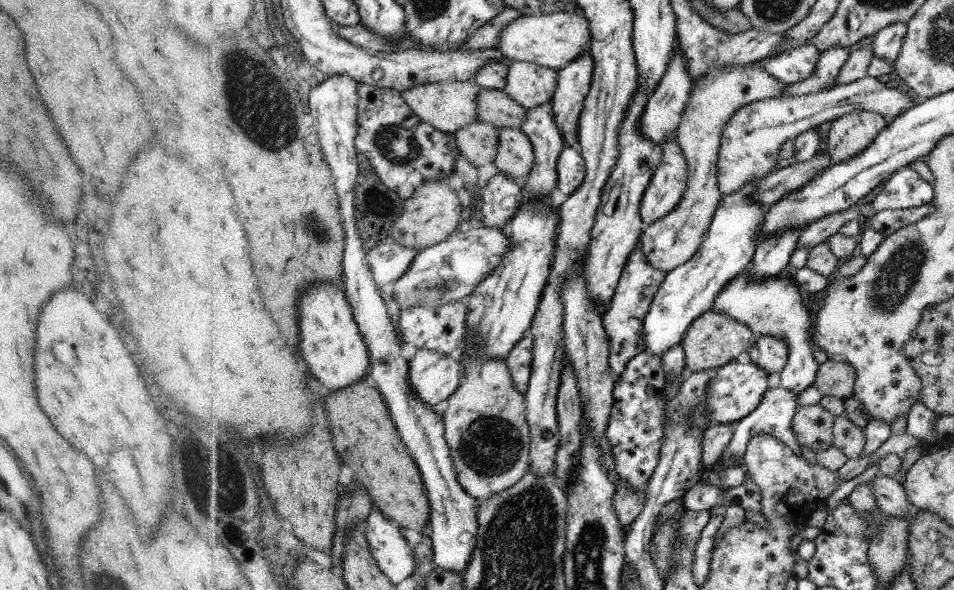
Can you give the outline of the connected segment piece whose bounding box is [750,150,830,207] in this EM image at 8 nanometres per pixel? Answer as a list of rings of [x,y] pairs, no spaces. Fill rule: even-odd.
[[[824,150],[817,152],[806,162],[797,162],[787,167],[776,168],[763,178],[756,190],[750,194],[754,202],[770,206],[790,194],[796,188],[810,182],[818,172],[823,172],[830,165],[830,156]]]

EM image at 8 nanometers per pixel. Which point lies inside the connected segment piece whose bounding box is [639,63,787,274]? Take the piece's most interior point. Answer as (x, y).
(668, 243)

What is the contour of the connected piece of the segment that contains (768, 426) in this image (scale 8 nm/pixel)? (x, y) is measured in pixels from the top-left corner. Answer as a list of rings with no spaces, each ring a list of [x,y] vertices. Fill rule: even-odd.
[[[780,386],[777,388],[769,388],[764,392],[760,404],[758,404],[748,416],[745,416],[742,420],[734,424],[732,438],[723,450],[716,466],[722,469],[734,466],[740,458],[743,458],[750,438],[754,438],[754,436],[758,436],[758,434],[768,434],[768,436],[774,436],[774,438],[780,439],[780,442],[787,443],[793,452],[801,456],[801,447],[796,441],[794,430],[792,430],[792,418],[794,418],[798,396],[800,396],[800,394],[796,394],[796,392],[786,390],[786,388]]]

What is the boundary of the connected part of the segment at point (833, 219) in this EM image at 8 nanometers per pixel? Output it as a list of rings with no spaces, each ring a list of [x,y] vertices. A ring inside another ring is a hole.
[[[852,206],[848,210],[836,212],[836,214],[828,214],[820,220],[816,220],[813,224],[804,227],[800,238],[798,238],[798,248],[812,248],[813,246],[824,243],[833,234],[840,233],[846,222],[852,222],[862,217],[862,209]]]

